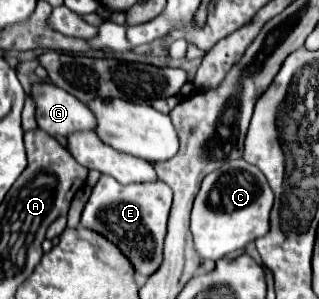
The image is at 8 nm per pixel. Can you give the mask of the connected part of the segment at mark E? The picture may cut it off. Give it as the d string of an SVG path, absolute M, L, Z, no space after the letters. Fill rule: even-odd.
M102 175L92 195L82 211L80 225L92 229L114 243L122 255L132 263L136 277L150 277L160 269L164 261L164 239L168 227L168 215L172 207L172 189L158 183L136 183L136 185L120 185L110 175Z

